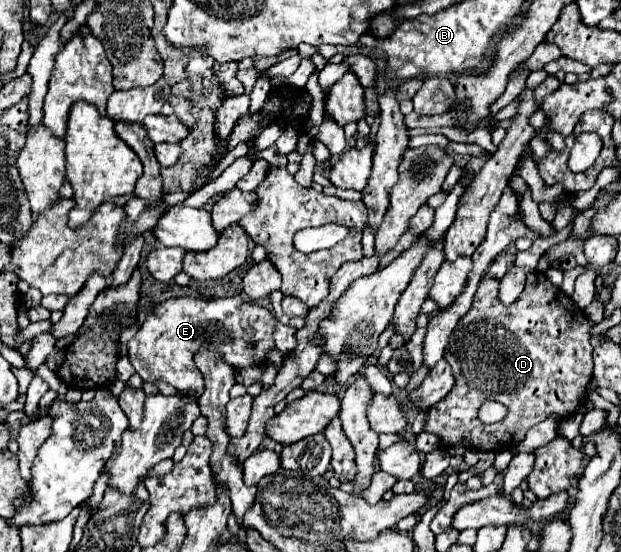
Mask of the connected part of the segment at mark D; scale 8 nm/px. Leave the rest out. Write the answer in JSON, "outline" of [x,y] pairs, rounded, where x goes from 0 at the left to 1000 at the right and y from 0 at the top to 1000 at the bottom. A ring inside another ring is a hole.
{"outline":[[[824,457],[802,460],[802,467],[789,478],[789,489],[776,504],[763,533],[760,558],[738,583],[734,598],[725,609],[725,623],[718,627],[715,645],[728,663],[734,692],[728,710],[689,743],[689,764],[683,775],[686,783],[696,783],[709,793],[712,812],[728,812],[734,804],[744,804],[747,812],[760,812],[770,819],[828,815],[847,793],[847,783],[860,768],[886,754],[895,754],[895,768],[905,768],[905,761],[931,750],[934,739],[944,732],[944,710],[953,692],[953,663],[957,663],[953,627],[950,627],[953,583],[918,543],[918,536],[911,536],[902,522],[895,522],[879,504],[879,496],[866,489],[850,496],[847,522],[828,551],[821,554],[805,551],[799,540],[802,511],[821,489],[824,478],[828,478]],[[779,725],[808,728],[818,739],[815,757],[799,768],[773,764],[770,739]]]}

